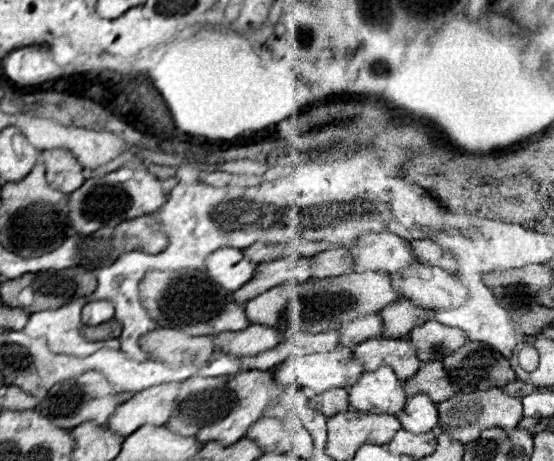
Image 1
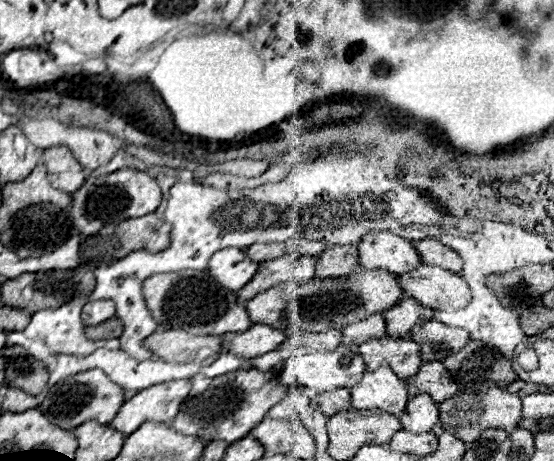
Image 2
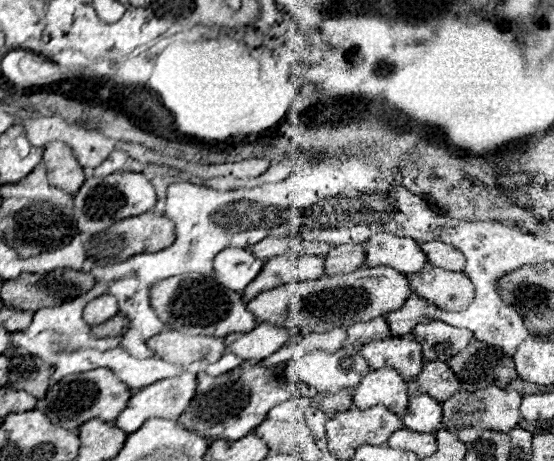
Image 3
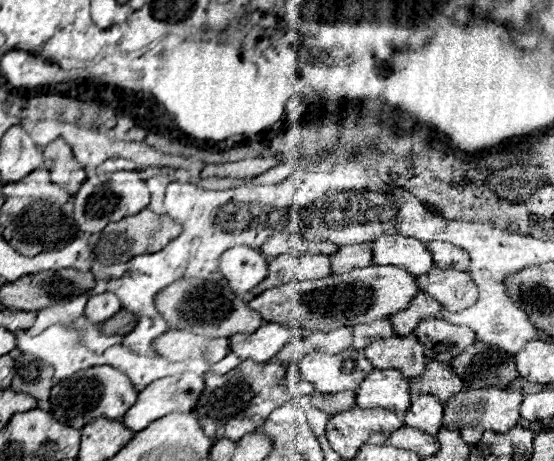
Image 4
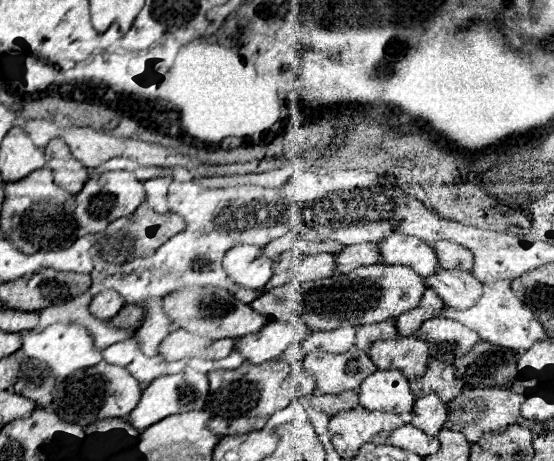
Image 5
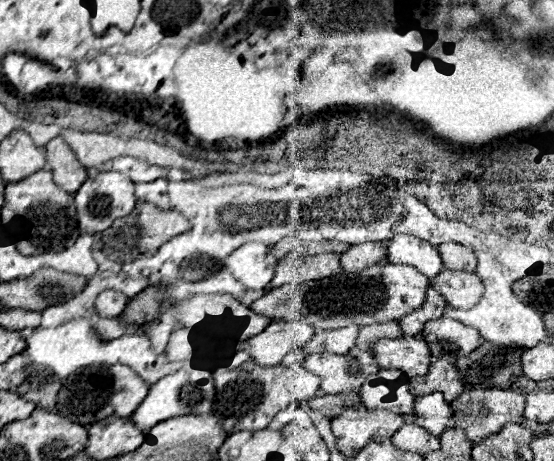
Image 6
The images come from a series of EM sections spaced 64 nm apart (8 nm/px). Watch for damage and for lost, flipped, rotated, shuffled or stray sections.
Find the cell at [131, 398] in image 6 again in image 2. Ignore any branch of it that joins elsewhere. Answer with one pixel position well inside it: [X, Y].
[91, 396]

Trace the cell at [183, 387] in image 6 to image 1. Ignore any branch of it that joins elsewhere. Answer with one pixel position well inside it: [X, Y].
[153, 408]

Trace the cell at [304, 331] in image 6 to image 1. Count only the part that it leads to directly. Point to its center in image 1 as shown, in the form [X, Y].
[255, 340]

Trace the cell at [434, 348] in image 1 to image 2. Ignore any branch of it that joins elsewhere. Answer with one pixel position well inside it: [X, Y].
[438, 341]

